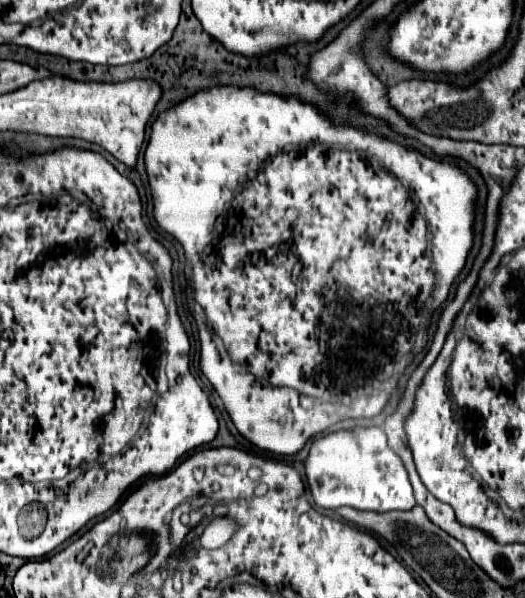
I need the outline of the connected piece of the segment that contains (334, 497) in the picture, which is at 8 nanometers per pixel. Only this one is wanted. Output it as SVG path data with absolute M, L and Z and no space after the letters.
M355 429L355 431L339 431L331 433L313 443L307 467L305 467L307 483L315 505L321 509L337 509L337 507L355 507L363 511L409 511L415 507L409 475L403 467L403 461L395 451L391 451L383 429Z

